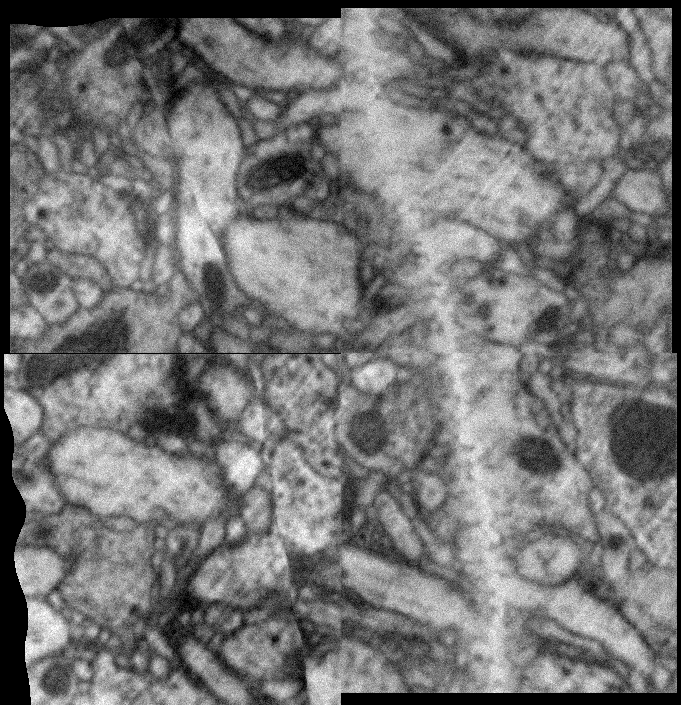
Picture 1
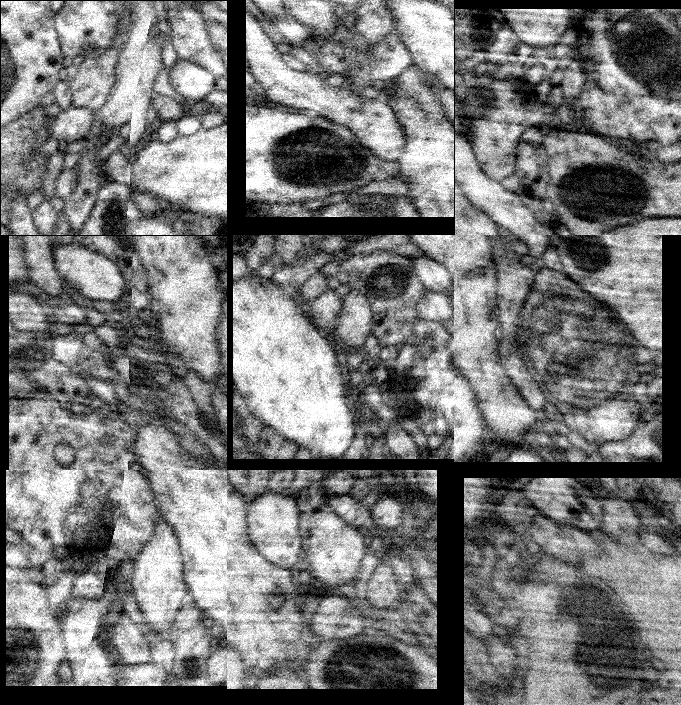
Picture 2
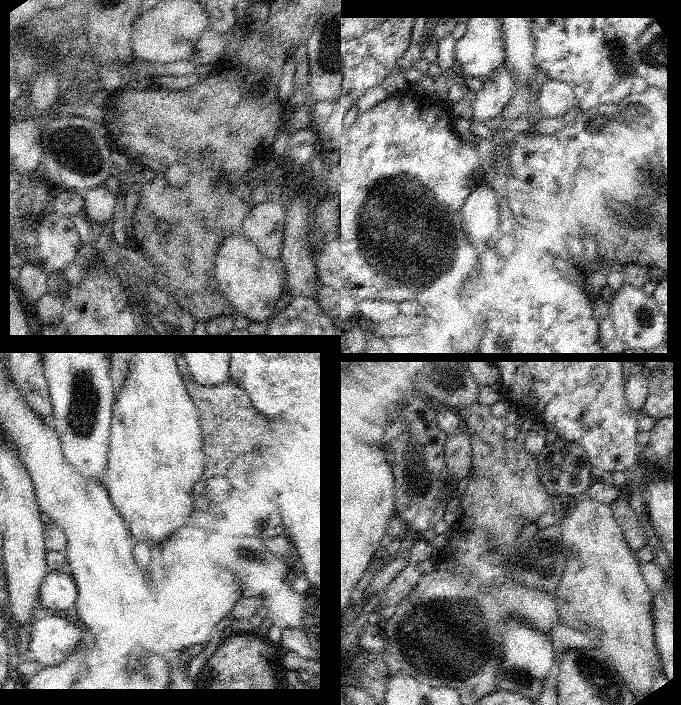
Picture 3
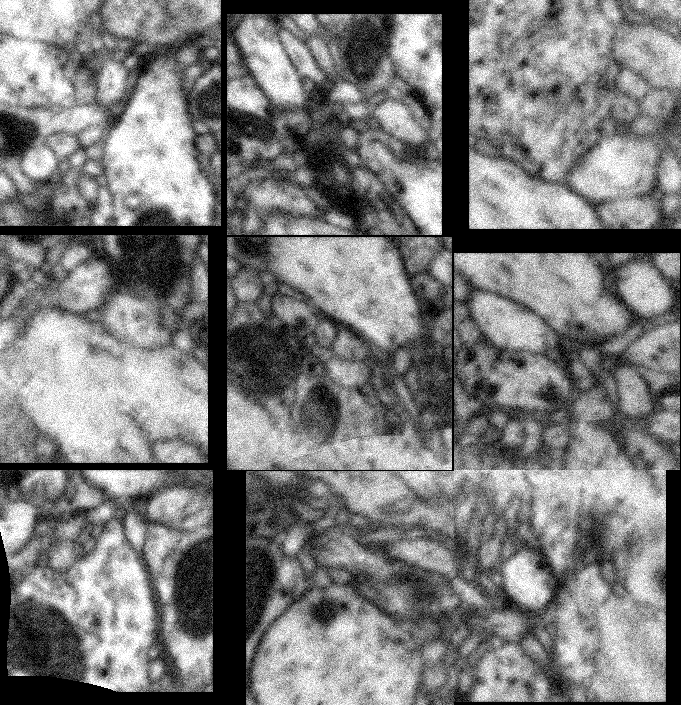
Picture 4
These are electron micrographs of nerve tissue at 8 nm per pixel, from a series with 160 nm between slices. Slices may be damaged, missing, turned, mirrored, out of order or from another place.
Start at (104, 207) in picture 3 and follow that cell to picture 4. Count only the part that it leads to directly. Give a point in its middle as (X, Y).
(642, 291)

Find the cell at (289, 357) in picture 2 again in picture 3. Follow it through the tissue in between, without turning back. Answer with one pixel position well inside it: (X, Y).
(345, 495)

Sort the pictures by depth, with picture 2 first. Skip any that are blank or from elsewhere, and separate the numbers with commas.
2, 4, 1, 3

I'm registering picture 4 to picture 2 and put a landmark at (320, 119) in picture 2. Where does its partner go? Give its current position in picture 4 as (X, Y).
(103, 269)

